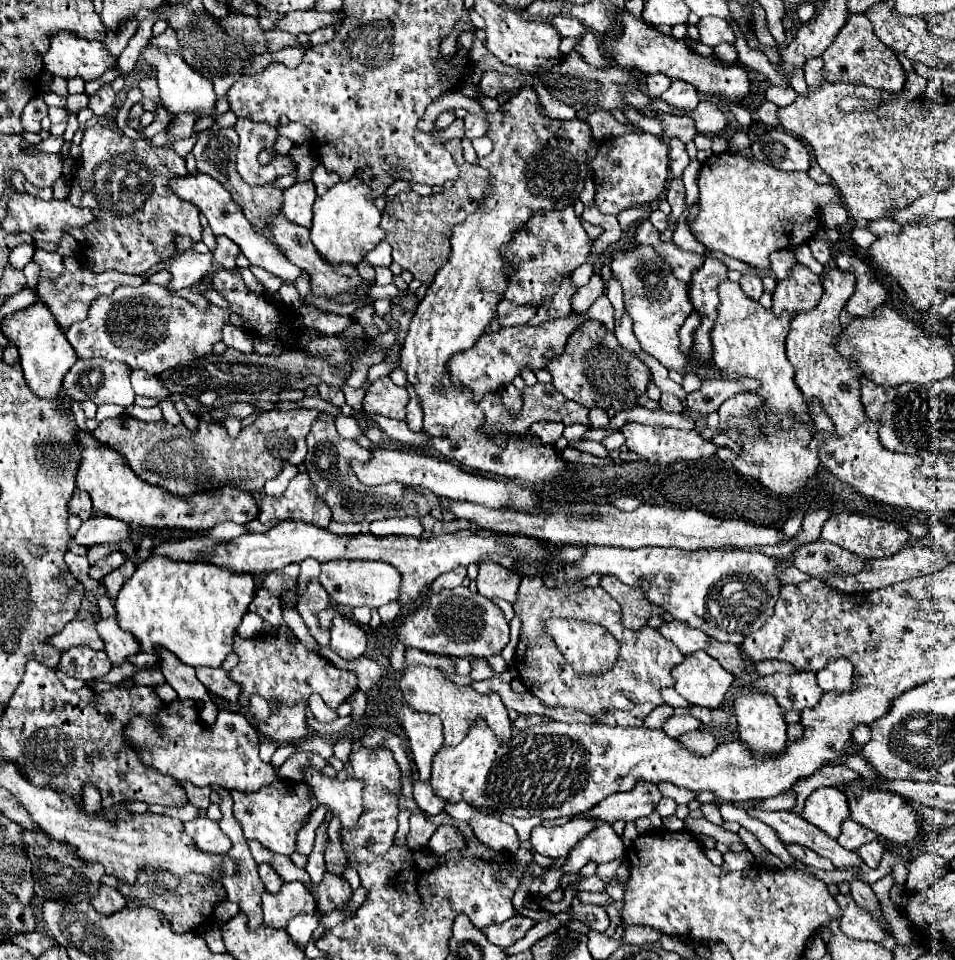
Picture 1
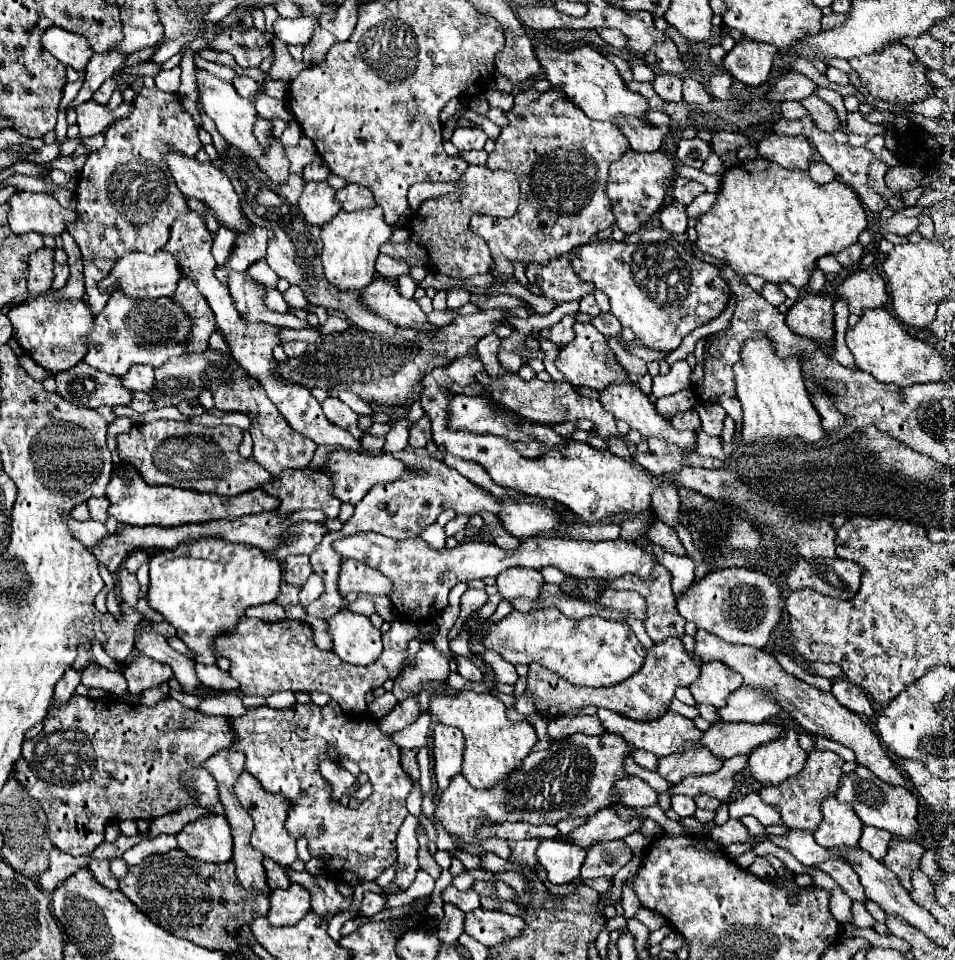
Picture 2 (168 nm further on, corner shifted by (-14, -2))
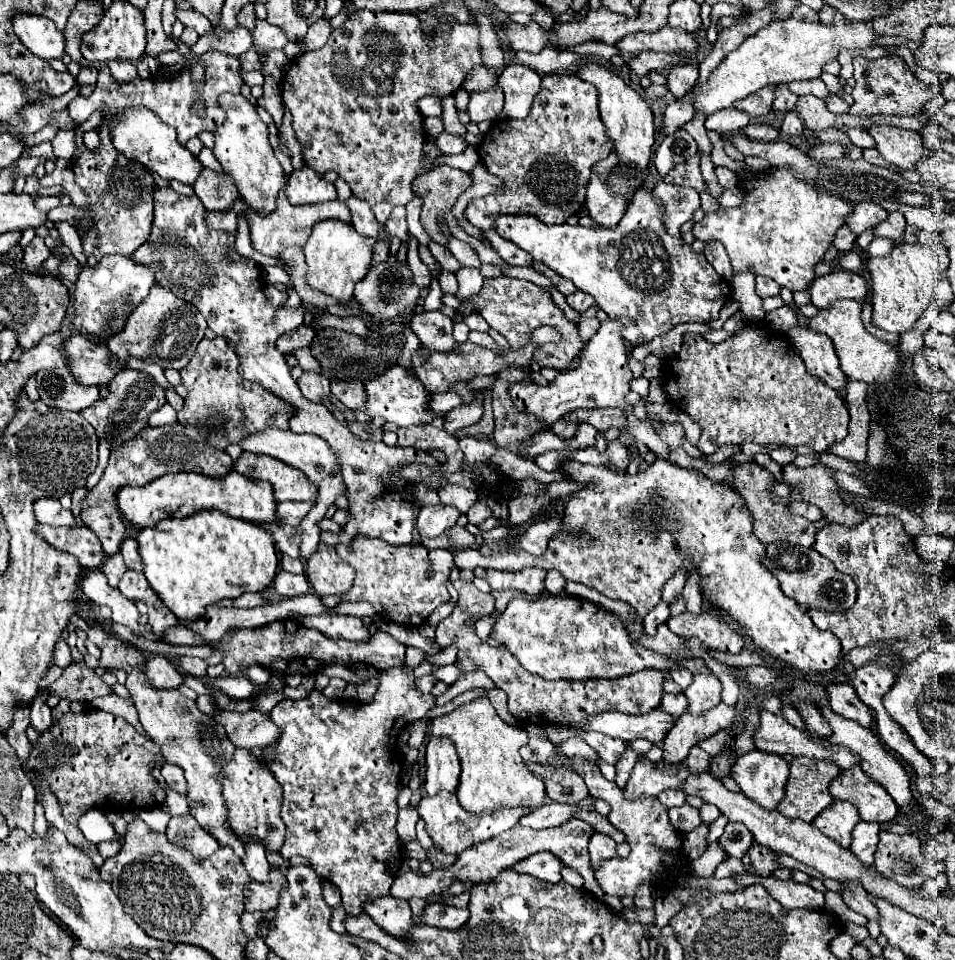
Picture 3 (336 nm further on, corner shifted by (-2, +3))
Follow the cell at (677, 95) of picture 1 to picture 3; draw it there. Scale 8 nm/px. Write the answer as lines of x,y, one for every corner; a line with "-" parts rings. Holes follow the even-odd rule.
688,63
688,65
678,65
668,71
668,89
672,91
674,97
682,99
690,87
694,87
698,79
698,65

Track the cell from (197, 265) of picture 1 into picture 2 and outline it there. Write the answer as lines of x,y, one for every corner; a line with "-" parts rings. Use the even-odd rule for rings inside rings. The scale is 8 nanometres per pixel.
158,250
154,256
144,252
130,252
130,254
124,254
114,264
110,276
104,278
98,284
98,288
106,290
108,286
118,286
118,290
130,298
160,298
160,296
174,296
180,278
184,278
184,272
174,254
164,250

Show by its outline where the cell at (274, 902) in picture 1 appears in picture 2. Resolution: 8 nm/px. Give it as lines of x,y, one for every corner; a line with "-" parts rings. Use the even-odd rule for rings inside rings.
290,884
286,890
272,890
268,920
272,926
294,926
310,908
310,892
300,884

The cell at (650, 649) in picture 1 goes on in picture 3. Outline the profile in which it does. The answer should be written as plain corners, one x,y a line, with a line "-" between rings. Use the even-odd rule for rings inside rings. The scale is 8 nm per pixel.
458,579
454,583
456,591
460,593
460,599
454,607
454,611
438,623
436,629
436,643
444,649
448,645
456,645
458,649
458,665
464,671
484,671
496,687
504,689
508,695
508,711
518,721
534,723
534,725
562,725
562,727
580,727
590,715
604,713
604,711
620,711
630,715
642,715
646,711
652,711
660,705
662,699
662,683
664,673
656,669
638,671
634,675
624,675
618,679
584,679
584,681
548,681
540,675
534,675
526,671
514,655
506,649
494,649
488,643
480,641
474,627
468,625
476,619
490,614
495,610
494,598
491,594
478,591
472,583
466,583

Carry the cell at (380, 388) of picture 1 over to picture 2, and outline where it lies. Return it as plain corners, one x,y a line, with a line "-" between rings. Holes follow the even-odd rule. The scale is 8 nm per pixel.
426,414
410,424
410,446
426,446
426,442
432,438
430,432
430,418
426,418

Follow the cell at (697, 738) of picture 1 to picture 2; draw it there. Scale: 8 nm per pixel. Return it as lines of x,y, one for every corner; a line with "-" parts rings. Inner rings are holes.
686,744
682,752
674,752
658,760
660,776
664,776
672,786
678,784
684,776
712,774
722,768
722,760
714,756
704,744

